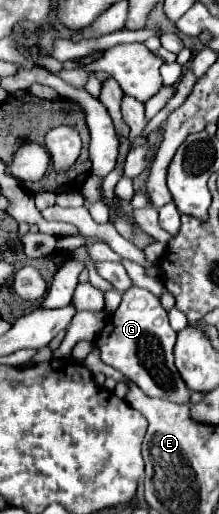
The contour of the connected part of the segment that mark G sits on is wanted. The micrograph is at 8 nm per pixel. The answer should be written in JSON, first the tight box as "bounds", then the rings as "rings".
{"bounds":[94,286,188,404],"rings":[[[132,286],[124,294],[118,310],[108,318],[94,344],[100,348],[100,356],[106,364],[126,374],[148,396],[188,404],[188,388],[174,366],[174,342],[176,332],[170,328],[168,312],[162,308],[160,300],[152,292]]]}

